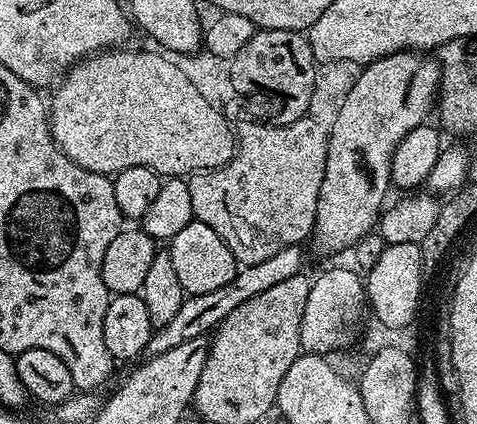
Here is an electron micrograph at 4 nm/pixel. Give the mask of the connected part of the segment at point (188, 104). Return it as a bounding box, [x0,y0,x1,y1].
[49,46,236,178]

